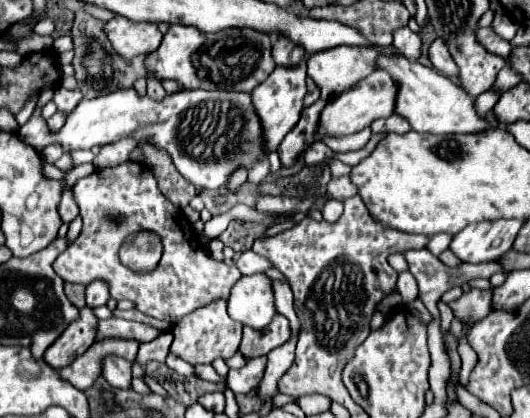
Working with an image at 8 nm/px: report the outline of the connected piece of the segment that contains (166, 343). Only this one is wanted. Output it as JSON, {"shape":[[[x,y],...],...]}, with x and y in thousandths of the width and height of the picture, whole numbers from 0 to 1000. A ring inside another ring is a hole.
{"shape":[[[308,794],[304,804],[296,804],[292,813],[285,818],[270,818],[262,823],[262,842],[258,842],[258,856],[255,866],[274,876],[281,861],[296,861],[296,866],[311,866],[315,847],[319,847],[319,828],[323,828],[323,794]]]}

